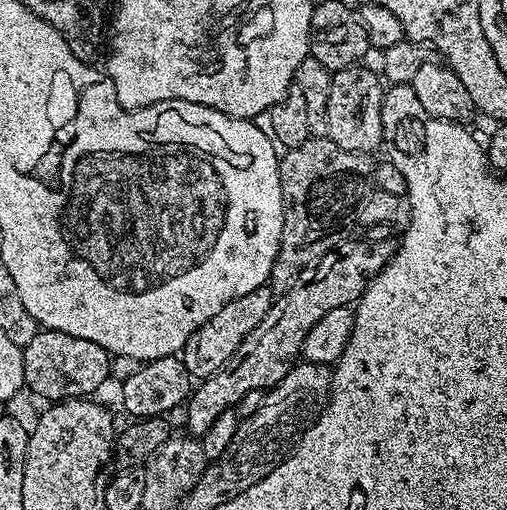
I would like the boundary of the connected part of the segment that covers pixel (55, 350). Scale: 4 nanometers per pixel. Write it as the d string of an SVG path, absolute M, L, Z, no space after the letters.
M40 329L39 333L33 336L33 340L29 340L29 344L22 347L22 352L26 389L31 389L43 398L51 398L47 400L87 398L94 395L91 393L102 388L103 381L108 381L111 372L112 355L108 354L105 348L101 348L101 344L93 344L93 340L81 340L81 336L69 336L65 332Z

